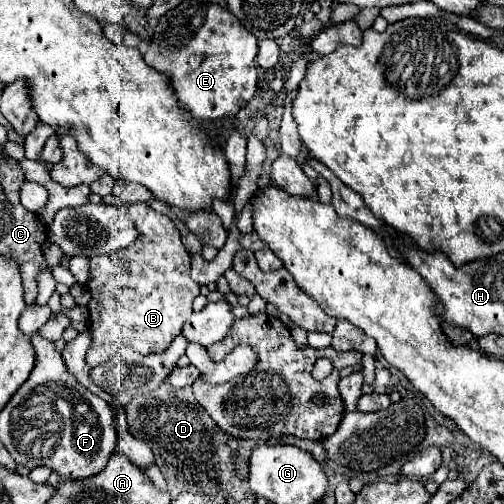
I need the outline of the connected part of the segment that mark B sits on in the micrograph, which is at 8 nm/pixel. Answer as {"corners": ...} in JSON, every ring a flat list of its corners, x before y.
{"corners":[[133,203,127,209,143,233,141,239,111,255,91,257,87,287,93,297,87,309,93,345,87,351,89,367,107,361,119,343,141,355,163,353,191,317,191,303,199,295,199,285,190,277,191,255,183,247,173,221,145,203]]}

